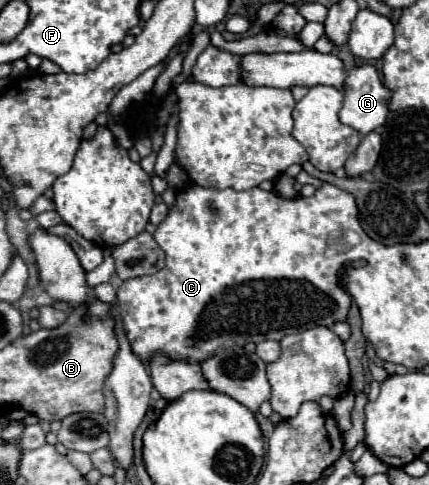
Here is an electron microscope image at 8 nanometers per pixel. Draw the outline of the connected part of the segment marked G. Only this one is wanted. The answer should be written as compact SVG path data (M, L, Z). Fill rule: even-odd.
M358 65L346 71L346 81L344 81L344 105L340 109L340 121L344 125L354 127L360 135L366 135L380 125L384 125L386 115L388 115L388 105L392 99L392 91L382 83L380 73L374 65Z

